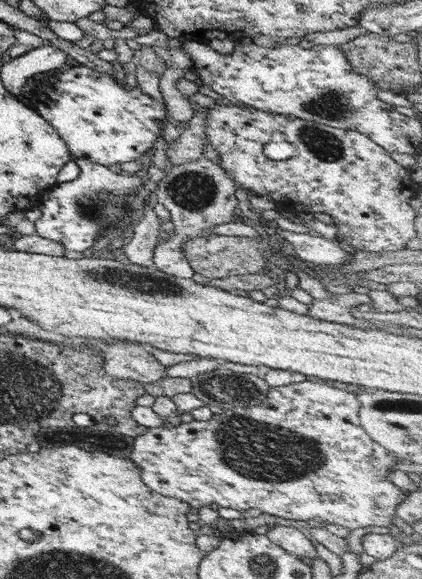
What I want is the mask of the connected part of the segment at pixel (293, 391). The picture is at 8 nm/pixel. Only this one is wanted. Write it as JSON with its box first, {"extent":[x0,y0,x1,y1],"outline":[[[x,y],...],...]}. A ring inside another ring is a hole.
{"extent":[129,378,404,528],"outline":[[[306,378],[296,384],[286,386],[269,387],[265,399],[258,406],[229,408],[224,411],[213,411],[208,420],[192,420],[188,423],[178,425],[162,424],[156,427],[148,427],[144,434],[133,437],[132,450],[129,454],[130,460],[139,466],[142,483],[154,493],[160,493],[167,497],[187,502],[189,507],[199,508],[200,506],[216,506],[222,508],[233,508],[244,511],[248,508],[258,508],[262,513],[285,518],[286,520],[318,520],[328,524],[338,524],[348,528],[368,528],[368,526],[382,526],[387,528],[394,518],[394,508],[402,502],[404,496],[390,482],[389,471],[391,466],[398,462],[396,457],[386,448],[376,444],[358,423],[358,400],[356,394],[340,390],[326,385],[317,379]]]}

